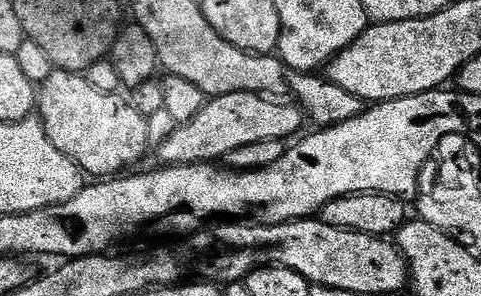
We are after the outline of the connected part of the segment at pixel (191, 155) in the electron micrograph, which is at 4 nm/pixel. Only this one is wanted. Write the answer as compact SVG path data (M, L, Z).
M256 92L215 96L207 99L206 105L194 118L177 125L172 134L168 134L168 138L164 138L164 142L157 145L157 163L162 166L209 164L221 161L228 154L232 154L232 150L240 150L240 146L252 146L252 142L286 142L303 131L302 120L304 121L304 113L294 102L283 102Z

